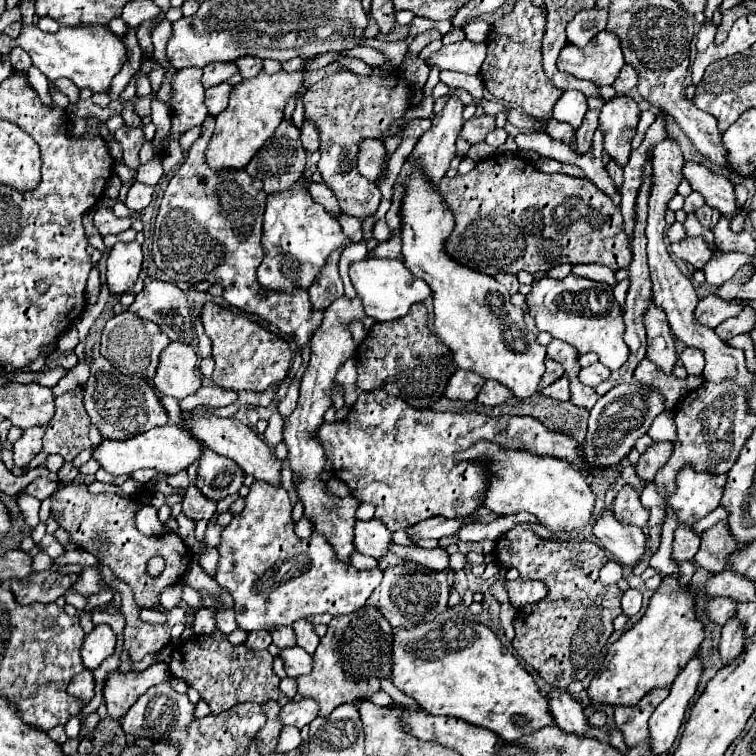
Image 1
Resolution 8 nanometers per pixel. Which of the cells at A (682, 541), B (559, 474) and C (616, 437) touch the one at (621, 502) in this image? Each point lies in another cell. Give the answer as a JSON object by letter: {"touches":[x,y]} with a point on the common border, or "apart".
{"A":"apart","B":"apart","C":"apart"}

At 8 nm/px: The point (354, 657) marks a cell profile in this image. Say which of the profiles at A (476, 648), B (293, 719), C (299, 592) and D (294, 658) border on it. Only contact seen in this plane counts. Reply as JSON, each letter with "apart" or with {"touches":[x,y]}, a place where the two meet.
{"A":{"touches":[392,654]},"B":{"touches":[314,701]},"C":{"touches":[350,612]},"D":{"touches":[310,670]}}

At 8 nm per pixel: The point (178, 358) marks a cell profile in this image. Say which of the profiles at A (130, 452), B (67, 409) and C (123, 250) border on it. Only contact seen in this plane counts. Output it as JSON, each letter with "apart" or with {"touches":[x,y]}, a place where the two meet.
{"A":"apart","B":"apart","C":"apart"}

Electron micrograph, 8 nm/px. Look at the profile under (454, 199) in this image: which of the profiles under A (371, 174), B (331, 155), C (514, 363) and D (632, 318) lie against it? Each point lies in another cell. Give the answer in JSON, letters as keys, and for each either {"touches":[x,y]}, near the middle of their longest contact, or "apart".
{"A":"apart","B":"apart","C":{"touches":[450,233]},"D":{"touches":[631,254]}}

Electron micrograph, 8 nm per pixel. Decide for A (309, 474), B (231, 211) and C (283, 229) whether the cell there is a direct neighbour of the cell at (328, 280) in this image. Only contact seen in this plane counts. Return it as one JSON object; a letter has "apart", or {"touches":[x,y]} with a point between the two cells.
{"A":{"touches":[332,302]},"B":{"touches":[311,305]},"C":{"touches":[324,268]}}

